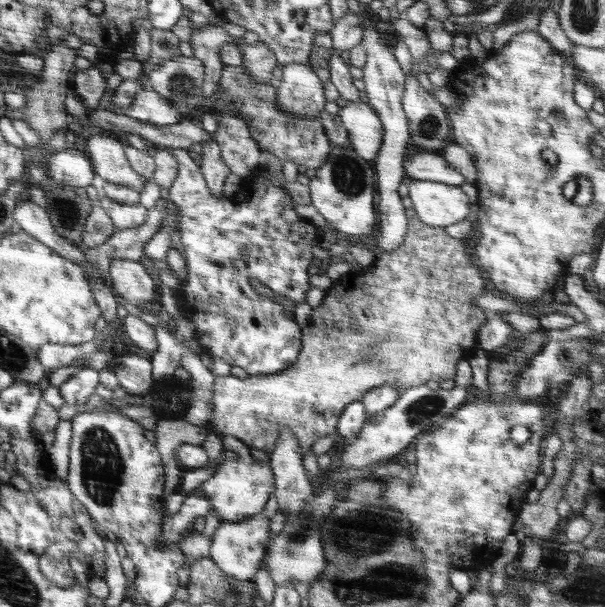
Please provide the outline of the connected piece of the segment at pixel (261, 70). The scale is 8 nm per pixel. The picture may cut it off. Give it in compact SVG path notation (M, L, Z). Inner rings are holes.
M234 44L243 52L243 69L254 79L266 83L273 81L272 71L277 68L277 56L264 44Z

